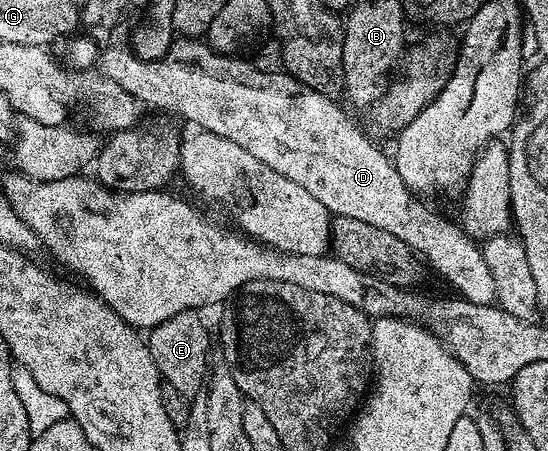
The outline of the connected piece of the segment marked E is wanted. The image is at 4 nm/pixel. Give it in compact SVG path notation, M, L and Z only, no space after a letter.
M186 310L177 316L173 316L169 320L165 320L161 324L152 326L149 333L146 335L145 341L149 352L153 356L153 360L157 364L160 375L164 382L173 384L173 388L177 388L177 392L181 392L185 397L195 400L200 397L199 394L204 393L205 387L209 382L209 369L207 370L207 361L211 358L211 338L213 342L213 334L207 331L205 323L199 319L198 313Z

